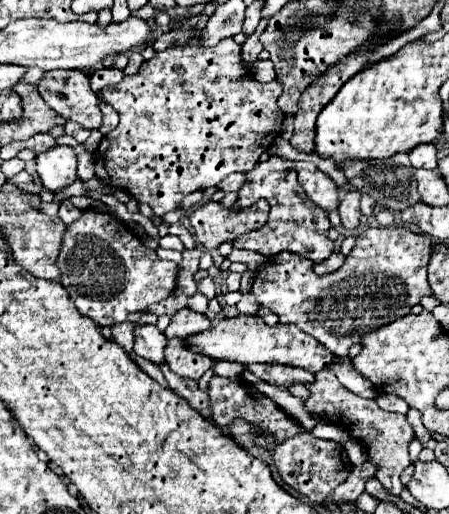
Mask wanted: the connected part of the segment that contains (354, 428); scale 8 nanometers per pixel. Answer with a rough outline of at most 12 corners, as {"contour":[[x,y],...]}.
{"contour":[[330,369],[304,383],[304,407],[350,423],[376,479],[402,491],[414,431],[400,413],[346,389]]}

